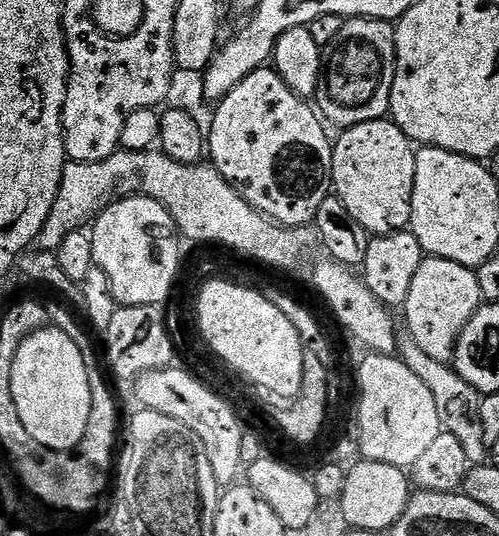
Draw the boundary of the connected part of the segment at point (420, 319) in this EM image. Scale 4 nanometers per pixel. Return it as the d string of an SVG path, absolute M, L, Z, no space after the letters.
M426 257L411 281L411 293L407 293L403 308L405 323L409 326L408 338L419 345L419 349L423 349L427 357L435 357L435 361L448 364L452 360L453 349L457 346L457 338L462 329L482 303L474 268L464 267L455 261Z

